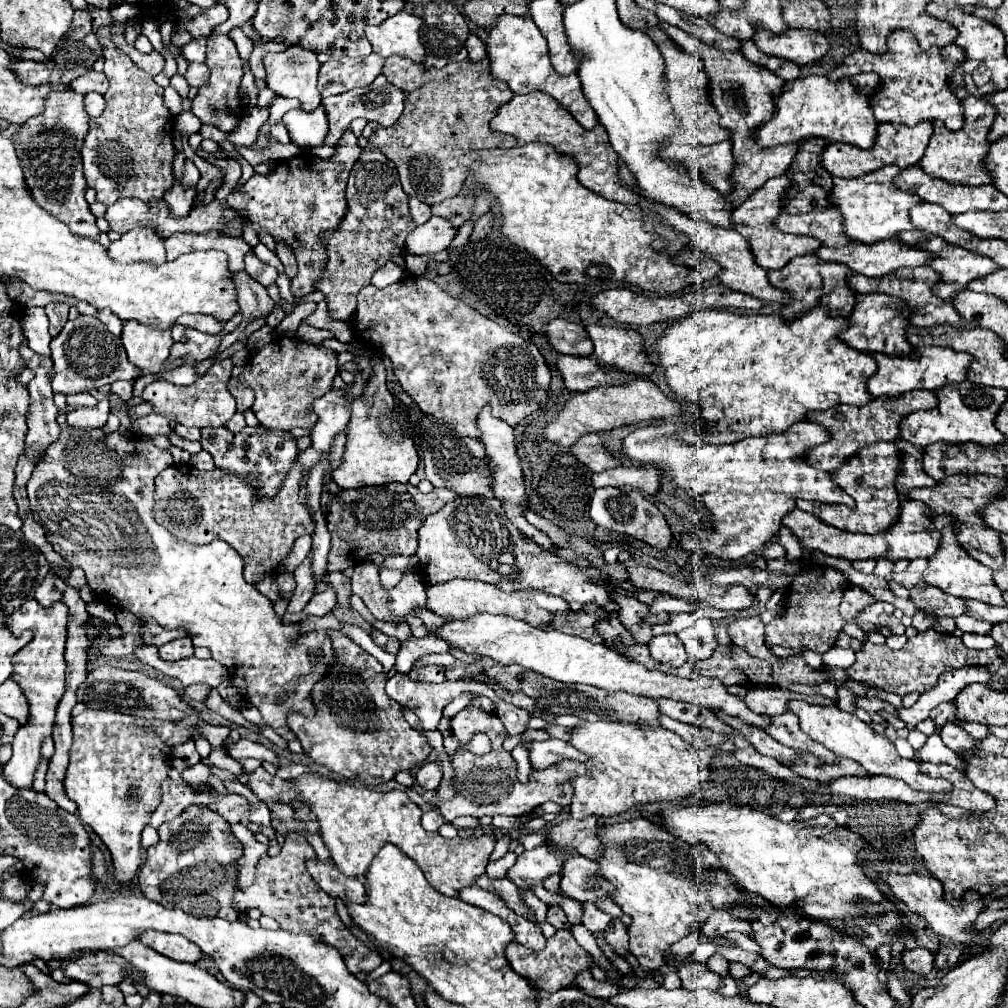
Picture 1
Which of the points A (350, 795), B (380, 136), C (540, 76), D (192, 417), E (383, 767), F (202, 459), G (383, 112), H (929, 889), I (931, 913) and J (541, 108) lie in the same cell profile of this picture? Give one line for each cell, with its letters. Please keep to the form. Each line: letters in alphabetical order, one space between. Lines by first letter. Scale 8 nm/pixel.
A
B
C
D
E
F
G
H I
J

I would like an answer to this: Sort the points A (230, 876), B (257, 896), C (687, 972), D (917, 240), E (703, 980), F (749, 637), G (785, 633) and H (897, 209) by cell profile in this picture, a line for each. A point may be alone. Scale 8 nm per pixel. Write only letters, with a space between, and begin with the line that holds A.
A
B
C E
D
F
G
H

